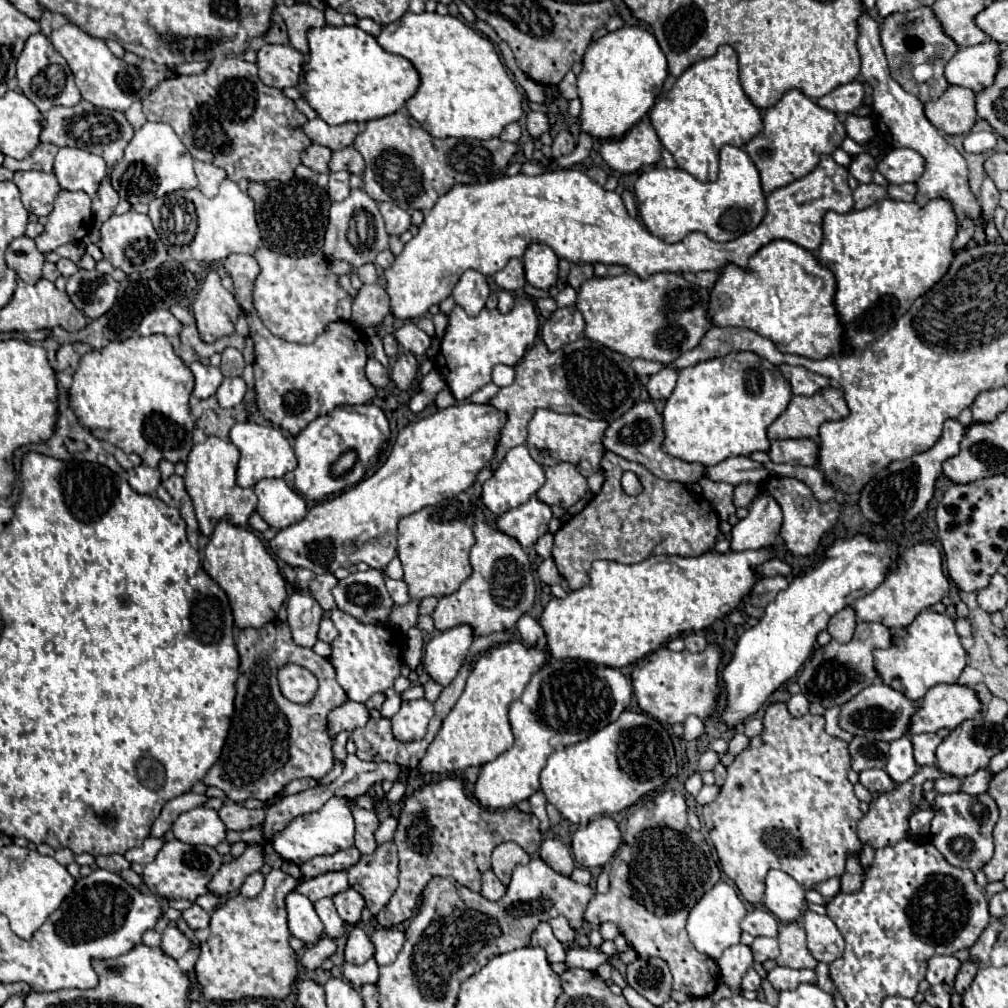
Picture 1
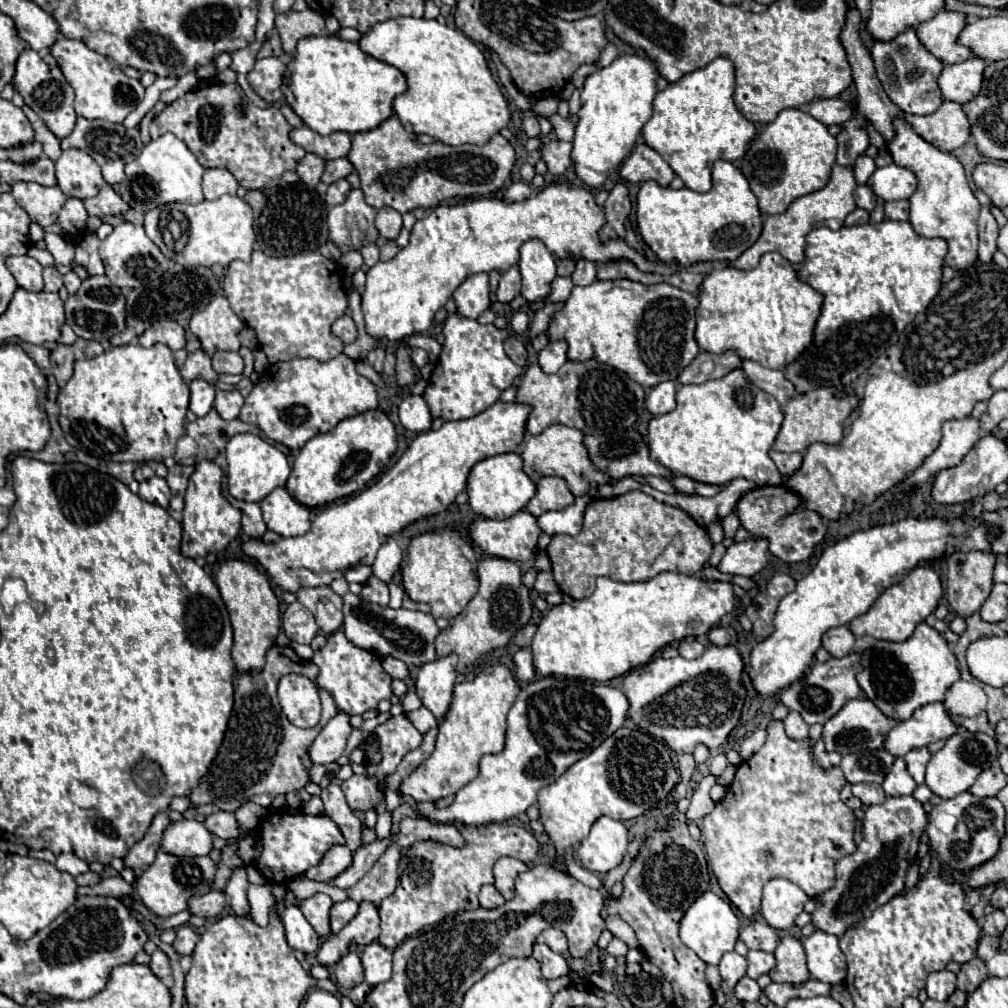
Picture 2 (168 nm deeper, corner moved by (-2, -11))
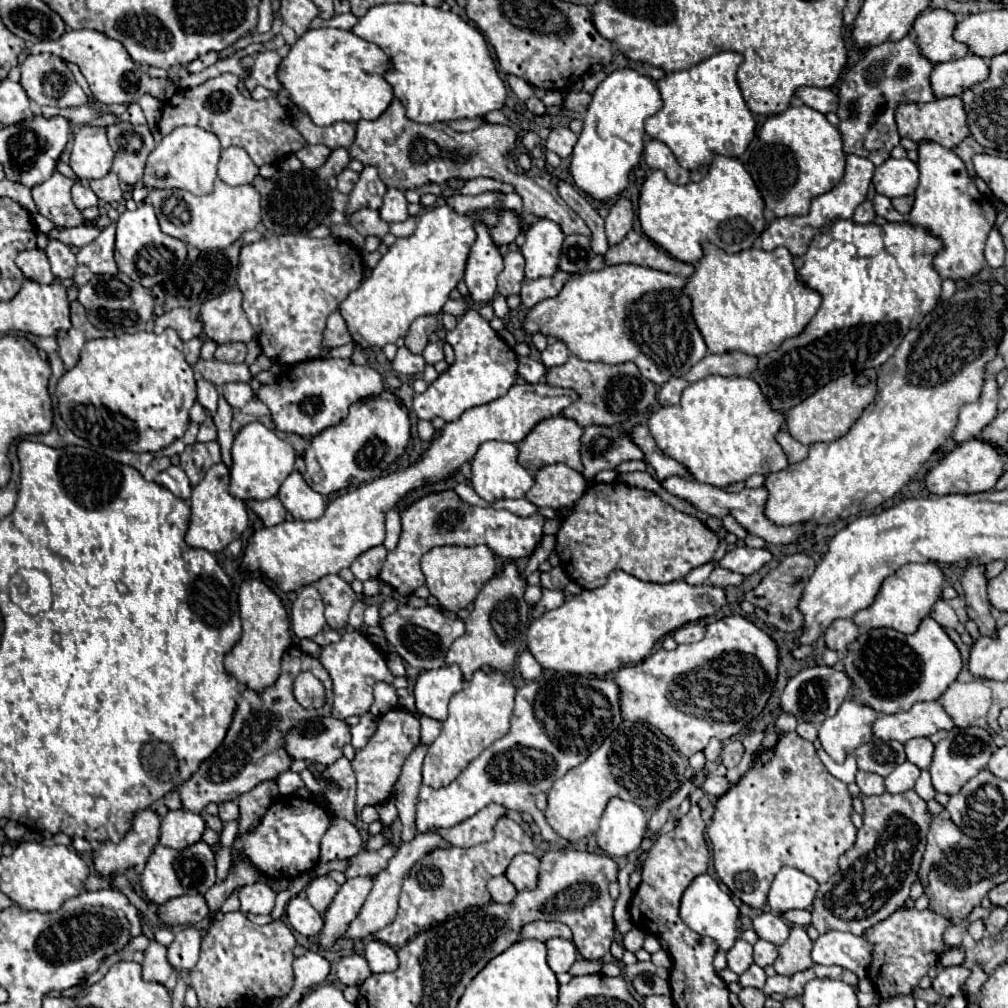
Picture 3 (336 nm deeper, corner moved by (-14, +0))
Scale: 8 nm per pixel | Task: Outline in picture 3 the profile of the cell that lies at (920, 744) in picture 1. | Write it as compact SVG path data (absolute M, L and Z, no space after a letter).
M912 738L904 744L906 758L920 770L928 770L934 756L934 744L928 738Z

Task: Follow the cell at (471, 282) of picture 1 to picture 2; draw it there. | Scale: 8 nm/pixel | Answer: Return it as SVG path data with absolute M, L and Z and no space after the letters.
M476 273L470 275L456 291L454 301L458 307L458 313L476 319L482 311L490 307L490 285L488 285L488 273Z

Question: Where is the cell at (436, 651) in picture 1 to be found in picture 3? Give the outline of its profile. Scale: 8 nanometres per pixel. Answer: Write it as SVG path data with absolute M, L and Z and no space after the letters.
M458 664L442 666L438 670L426 670L424 674L420 674L414 688L418 714L436 720L446 720L448 700L454 692L460 692L462 686L464 686L464 678Z

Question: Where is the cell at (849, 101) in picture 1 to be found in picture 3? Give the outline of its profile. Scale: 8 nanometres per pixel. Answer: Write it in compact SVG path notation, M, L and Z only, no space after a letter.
M800 88L796 92L796 96L810 108L828 114L828 112L836 112L838 110L838 102L840 96L834 88Z

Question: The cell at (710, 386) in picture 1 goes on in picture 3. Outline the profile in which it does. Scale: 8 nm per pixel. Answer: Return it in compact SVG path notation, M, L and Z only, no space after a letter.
M708 376L700 382L690 384L682 392L680 404L662 406L648 420L648 428L664 454L684 464L694 476L694 480L718 488L726 488L734 482L746 480L752 474L772 474L788 468L788 458L780 444L776 442L776 434L782 430L782 424L784 414L780 410L774 410L770 398L764 396L762 388L752 378L724 378L724 376Z

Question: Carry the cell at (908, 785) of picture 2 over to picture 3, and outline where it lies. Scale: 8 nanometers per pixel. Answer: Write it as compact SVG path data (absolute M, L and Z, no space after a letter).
M906 760L890 776L886 776L886 790L892 794L906 792L906 790L914 788L914 782L918 776L920 776L920 768L916 768L912 762Z

